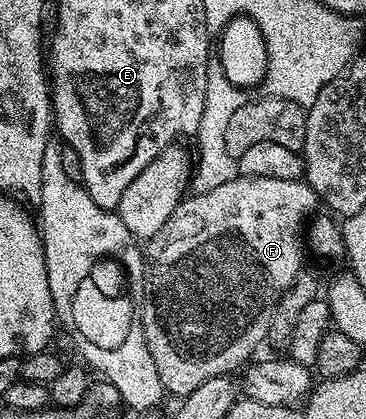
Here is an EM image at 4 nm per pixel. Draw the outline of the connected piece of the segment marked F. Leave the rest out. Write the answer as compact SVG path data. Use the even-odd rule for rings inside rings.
M236 177L228 180L228 184L220 184L204 194L194 194L183 198L182 203L168 216L164 228L156 232L144 246L144 273L142 275L142 293L140 295L140 313L144 324L144 338L148 340L148 350L152 352L152 360L156 360L156 368L160 372L160 380L167 391L177 396L185 396L196 392L200 384L213 378L233 375L233 370L245 367L251 361L254 349L267 341L269 325L272 323L278 302L292 288L299 274L303 273L302 246L304 250L304 224L309 223L312 215L319 209L320 199L305 180L276 180L275 178Z

